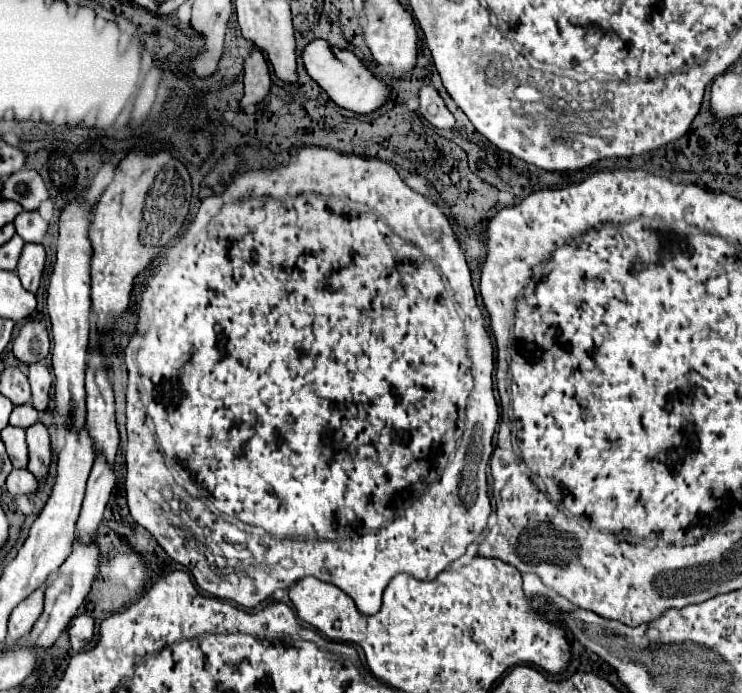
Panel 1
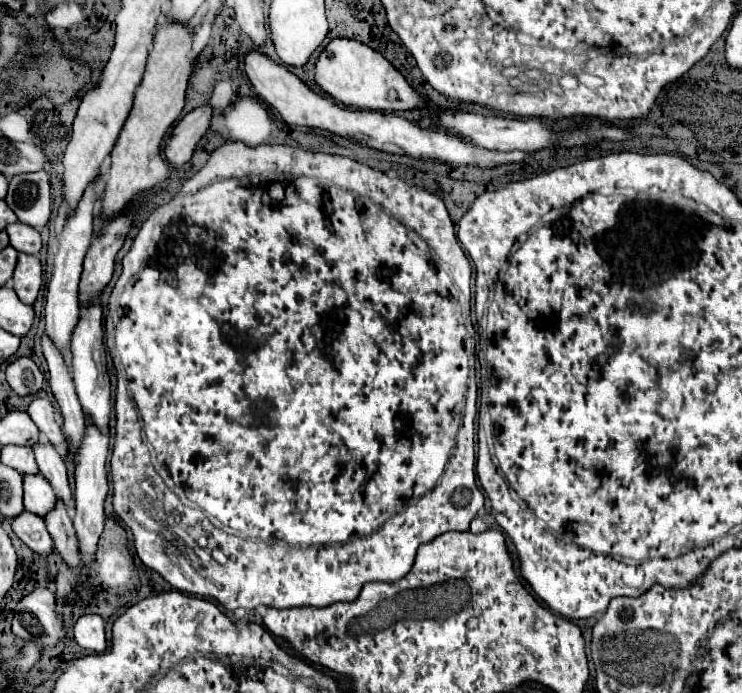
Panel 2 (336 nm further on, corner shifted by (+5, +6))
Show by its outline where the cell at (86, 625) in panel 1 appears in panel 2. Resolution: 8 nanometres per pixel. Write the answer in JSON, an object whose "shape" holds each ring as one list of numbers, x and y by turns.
{"shape":[[82,615,74,623,74,639,82,649,92,653,102,653,106,649,104,621,100,615]]}

